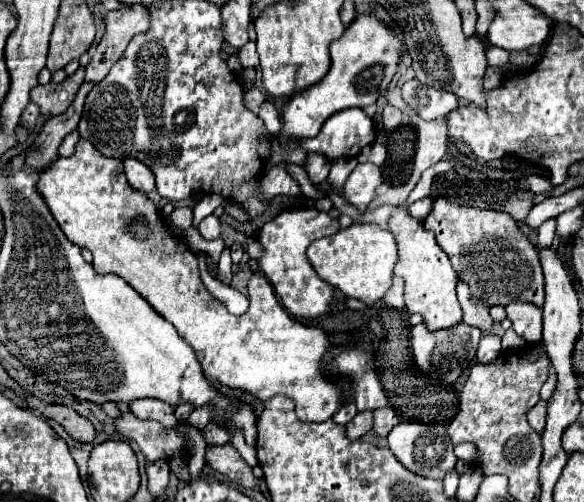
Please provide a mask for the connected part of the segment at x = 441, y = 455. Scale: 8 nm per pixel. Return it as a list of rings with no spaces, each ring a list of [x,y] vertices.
[[[399,423],[389,433],[389,449],[393,455],[413,473],[421,477],[433,477],[443,479],[447,471],[451,471],[457,463],[457,457],[453,453],[453,443],[449,439],[445,425],[425,425],[425,423]]]

